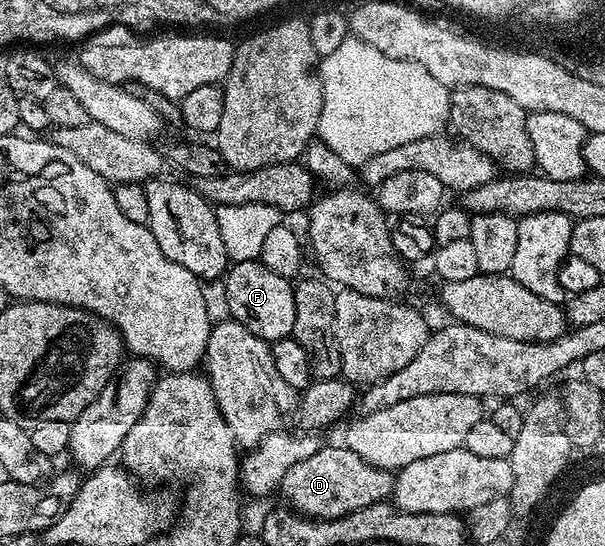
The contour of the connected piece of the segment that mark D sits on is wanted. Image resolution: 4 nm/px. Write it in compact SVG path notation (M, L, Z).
M324 444L309 459L301 459L289 467L285 479L281 479L278 492L296 513L317 521L337 519L361 507L369 507L378 501L386 501L395 492L395 478L390 469L375 469L361 455L349 451L342 444Z

